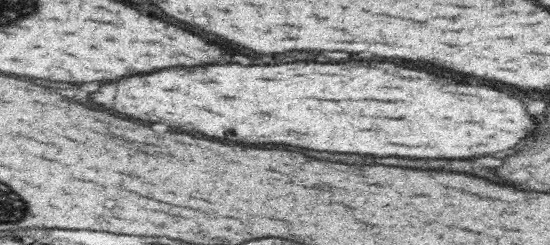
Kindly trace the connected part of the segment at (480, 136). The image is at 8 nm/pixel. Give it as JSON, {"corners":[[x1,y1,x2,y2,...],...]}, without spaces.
{"corners":[[291,62,291,64,275,64,275,66,243,66,243,64,207,64,207,66,197,66,197,68,165,68,149,74,133,74,125,76,113,82,103,82,101,88,95,94,89,94,91,102,101,104,113,112,119,112,121,116,137,118,143,122,153,122,153,124,165,124,171,126,179,132,189,132,189,134,203,134,209,138,221,138,227,142,243,142,243,144,291,144,291,146,301,146,309,150,319,150,319,152,343,152,343,154,373,154,373,156,411,156,411,158,469,158,469,156,479,156,479,154,495,154,503,152,509,148,515,148,523,138,527,138,533,128,533,116,525,110,523,102,517,100,513,94,489,88,489,86,471,86,471,84,461,84,451,78,437,78,425,70,411,70,411,68,401,68,389,62,341,62,341,64,317,64,317,62]]}

